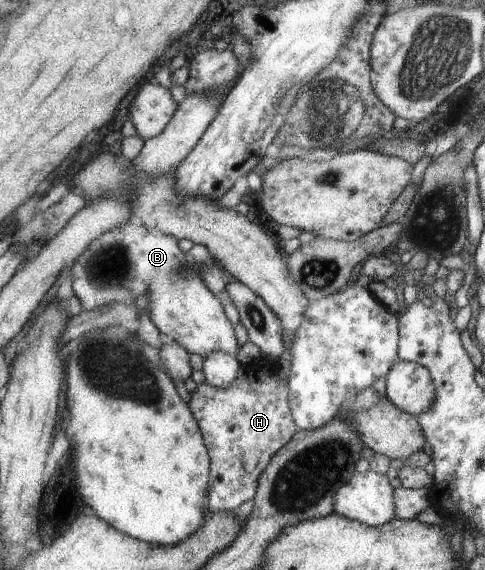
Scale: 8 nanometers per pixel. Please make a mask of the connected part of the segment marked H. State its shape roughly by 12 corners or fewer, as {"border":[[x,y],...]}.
{"border":[[240,364],[187,394],[209,449],[206,503],[253,498],[299,430],[287,377]]}

